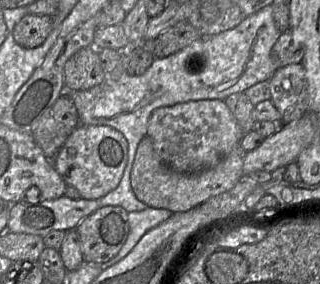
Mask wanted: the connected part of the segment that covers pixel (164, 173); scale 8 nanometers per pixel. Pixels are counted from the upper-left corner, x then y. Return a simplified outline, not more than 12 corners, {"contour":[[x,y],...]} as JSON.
{"contour":[[151,139],[138,145],[132,190],[148,207],[189,211],[242,179],[238,145],[214,167],[180,173]]}

